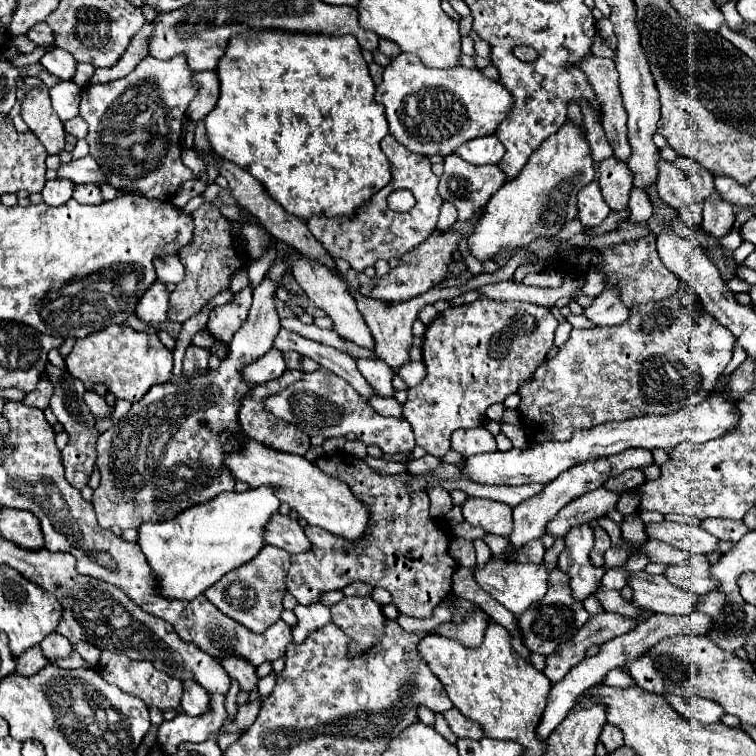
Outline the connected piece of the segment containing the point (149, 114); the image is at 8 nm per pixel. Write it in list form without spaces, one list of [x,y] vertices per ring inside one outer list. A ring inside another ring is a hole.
[[[178,55],[168,61],[144,57],[136,69],[116,81],[100,83],[100,85],[88,85],[82,89],[82,101],[80,101],[80,117],[90,125],[88,127],[88,143],[90,143],[90,155],[100,165],[102,173],[106,175],[108,183],[118,191],[136,191],[144,197],[152,199],[164,199],[170,201],[176,191],[182,187],[182,183],[196,179],[196,175],[182,163],[180,159],[180,133],[182,133],[182,121],[188,109],[188,103],[196,95],[196,83],[192,83],[192,71],[188,71],[184,63],[184,55]]]

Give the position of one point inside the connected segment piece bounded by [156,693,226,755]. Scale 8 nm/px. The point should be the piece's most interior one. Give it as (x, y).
(182, 728)

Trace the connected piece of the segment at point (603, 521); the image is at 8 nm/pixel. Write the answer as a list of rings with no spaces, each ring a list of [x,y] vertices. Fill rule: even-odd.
[[[600,517],[600,519],[596,519],[590,527],[596,527],[596,525],[600,525],[600,527],[604,527],[606,531],[608,531],[608,535],[610,535],[610,541],[612,546],[620,547],[622,543],[624,543],[624,539],[622,539],[622,533],[620,533],[620,527],[610,519],[610,517]]]

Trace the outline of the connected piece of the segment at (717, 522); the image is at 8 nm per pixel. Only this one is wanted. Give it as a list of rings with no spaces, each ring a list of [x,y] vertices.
[[[704,519],[702,527],[714,537],[726,541],[740,541],[748,533],[748,527],[742,519]]]

